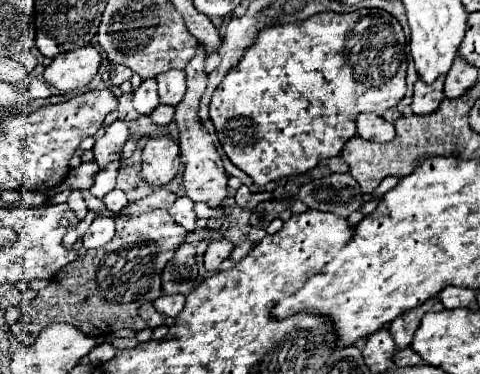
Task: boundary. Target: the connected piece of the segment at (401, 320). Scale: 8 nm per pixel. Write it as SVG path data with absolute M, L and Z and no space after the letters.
M432 297L432 299L428 299L426 303L410 309L410 311L402 313L398 319L394 319L388 329L390 329L390 333L392 333L392 337L394 337L396 345L398 345L398 349L404 349L404 347L410 345L412 335L414 335L414 331L418 329L424 313L428 313L428 311L442 311L442 309L444 309L444 307L442 307L440 299L438 299L438 297Z

